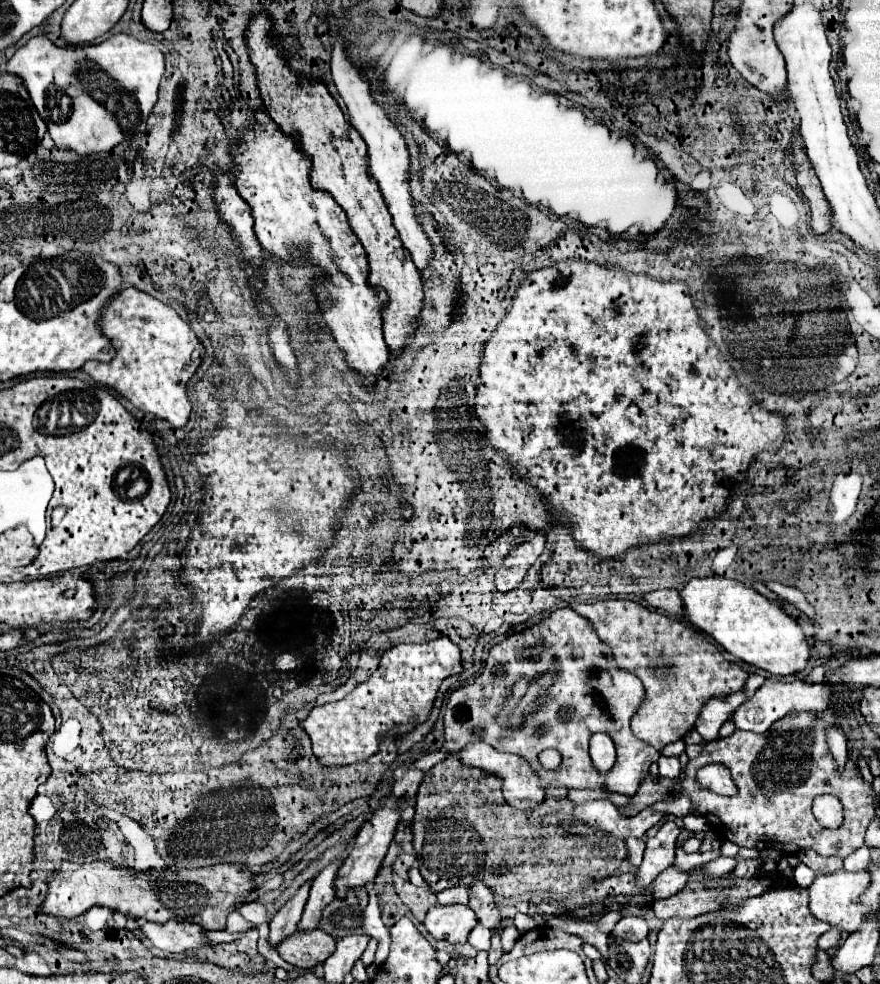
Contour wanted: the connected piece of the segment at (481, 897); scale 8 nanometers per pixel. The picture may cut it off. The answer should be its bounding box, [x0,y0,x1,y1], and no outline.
[469,881,501,929]

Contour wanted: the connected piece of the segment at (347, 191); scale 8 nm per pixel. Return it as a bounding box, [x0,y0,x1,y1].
[243,13,423,355]

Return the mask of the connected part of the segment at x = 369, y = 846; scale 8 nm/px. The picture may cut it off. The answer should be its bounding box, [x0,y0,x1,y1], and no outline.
[335,797,401,899]

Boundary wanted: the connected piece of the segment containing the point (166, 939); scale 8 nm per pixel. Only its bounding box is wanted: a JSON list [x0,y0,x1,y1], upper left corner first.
[141,923,211,953]

